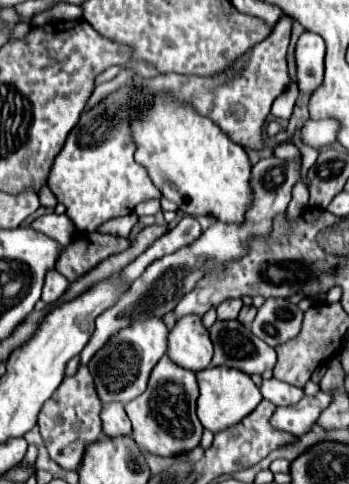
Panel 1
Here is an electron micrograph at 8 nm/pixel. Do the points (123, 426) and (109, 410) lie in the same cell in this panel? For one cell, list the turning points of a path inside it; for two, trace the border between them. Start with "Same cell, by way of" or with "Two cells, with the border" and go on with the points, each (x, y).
Same cell, by way of (116, 419)

